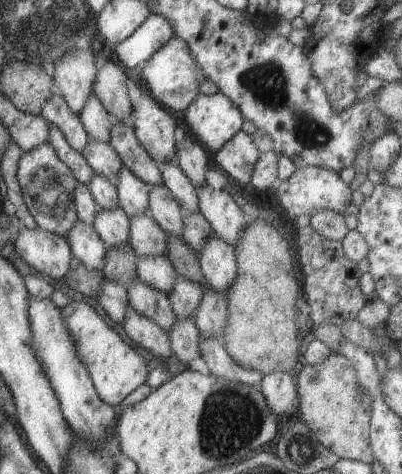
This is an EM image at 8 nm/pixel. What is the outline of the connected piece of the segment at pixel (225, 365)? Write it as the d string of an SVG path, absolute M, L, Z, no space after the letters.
M199 337L199 353L201 353L201 358L206 363L210 374L227 381L258 388L262 373L255 369L243 369L239 363L235 363L231 359L223 344L224 342L220 339Z

